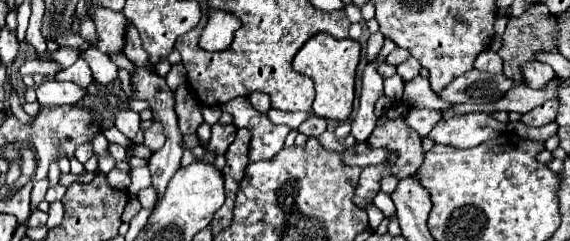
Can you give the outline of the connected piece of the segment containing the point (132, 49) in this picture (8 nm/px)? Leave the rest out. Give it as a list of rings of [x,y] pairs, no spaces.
[[[128,20],[126,22],[126,36],[124,36],[124,54],[126,58],[130,58],[134,64],[146,64],[150,66],[148,62],[148,56],[142,48],[142,40],[140,40],[140,34],[138,30],[134,28],[134,24]]]

